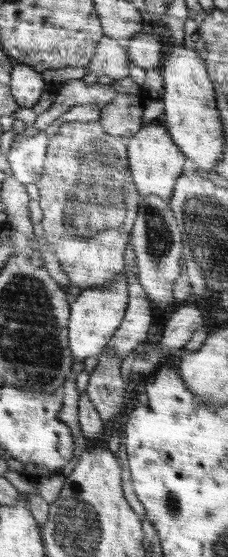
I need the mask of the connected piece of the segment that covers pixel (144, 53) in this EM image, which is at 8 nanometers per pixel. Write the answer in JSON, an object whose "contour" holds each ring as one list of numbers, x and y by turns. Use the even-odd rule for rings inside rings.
{"contour":[[155,34,133,36,129,40,128,58,135,66,145,69,160,70,164,61,166,40]]}

